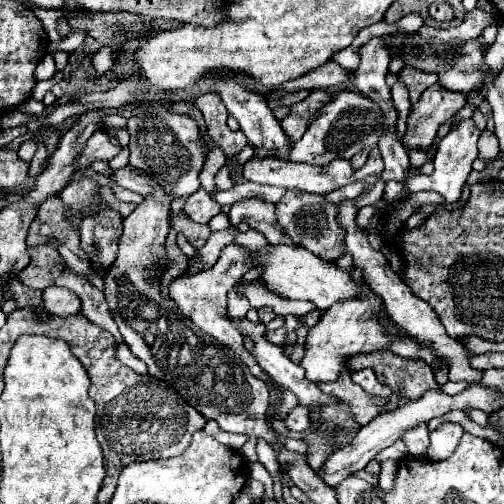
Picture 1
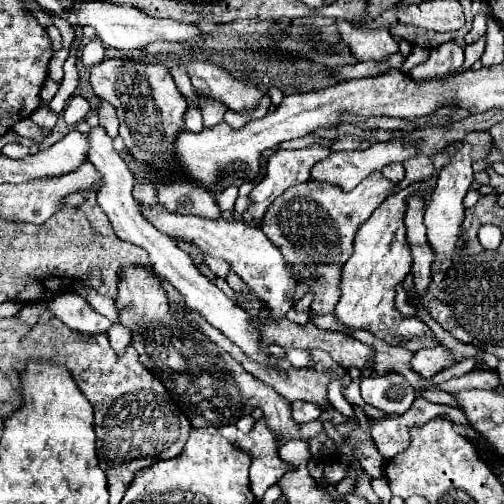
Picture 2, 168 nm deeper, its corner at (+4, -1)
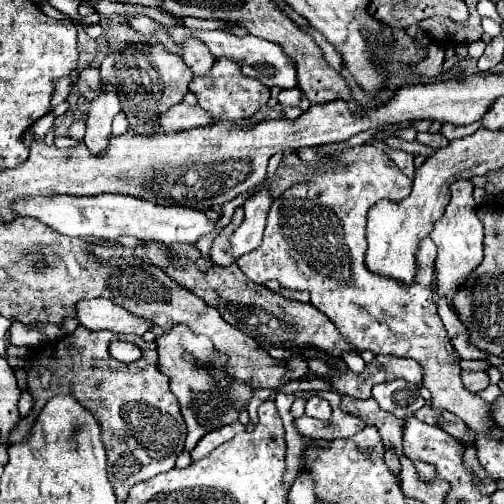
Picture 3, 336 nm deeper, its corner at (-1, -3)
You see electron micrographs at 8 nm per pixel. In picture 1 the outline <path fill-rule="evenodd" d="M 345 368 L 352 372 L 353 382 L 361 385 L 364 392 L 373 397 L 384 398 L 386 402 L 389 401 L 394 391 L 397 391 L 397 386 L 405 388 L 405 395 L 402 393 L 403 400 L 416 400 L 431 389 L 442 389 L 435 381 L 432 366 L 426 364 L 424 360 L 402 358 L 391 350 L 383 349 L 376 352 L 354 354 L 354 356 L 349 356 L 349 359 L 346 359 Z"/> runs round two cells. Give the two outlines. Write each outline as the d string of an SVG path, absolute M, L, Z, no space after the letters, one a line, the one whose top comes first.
M391 350L354 354L346 359L345 368L352 373L365 368L373 370L380 382L392 387L393 391L397 391L397 386L405 388L403 400L416 400L431 389L442 389L435 381L432 366L424 360L402 358Z
M369 368L351 373L351 378L354 383L363 387L364 392L367 392L367 394L373 397L384 398L386 402L389 401L389 398L394 393L392 387L387 387L387 385L382 384L375 375L375 372Z

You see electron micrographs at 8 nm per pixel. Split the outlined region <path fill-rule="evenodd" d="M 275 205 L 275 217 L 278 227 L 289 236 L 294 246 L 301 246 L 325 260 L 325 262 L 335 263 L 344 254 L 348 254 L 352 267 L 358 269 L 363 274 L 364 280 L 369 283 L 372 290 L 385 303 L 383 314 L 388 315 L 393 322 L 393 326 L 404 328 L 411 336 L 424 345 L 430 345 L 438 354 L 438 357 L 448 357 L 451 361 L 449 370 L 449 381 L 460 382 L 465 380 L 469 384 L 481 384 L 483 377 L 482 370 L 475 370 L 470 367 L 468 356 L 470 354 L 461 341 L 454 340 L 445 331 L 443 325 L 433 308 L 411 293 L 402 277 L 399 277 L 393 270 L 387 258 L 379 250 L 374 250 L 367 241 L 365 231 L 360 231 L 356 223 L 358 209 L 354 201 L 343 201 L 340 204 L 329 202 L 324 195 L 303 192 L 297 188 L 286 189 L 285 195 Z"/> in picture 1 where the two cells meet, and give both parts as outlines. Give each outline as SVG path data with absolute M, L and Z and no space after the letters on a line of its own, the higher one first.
M291 188L286 189L285 195L274 205L278 227L289 236L294 246L309 250L325 262L335 263L346 254L346 228L338 222L339 204L329 202L324 195Z
M343 201L339 204L338 222L341 223L343 228L346 228L346 253L350 258L350 262L351 256L353 256L353 262L355 263L352 264L352 267L361 271L364 280L383 299L383 303L385 303L383 314L389 314L389 318L395 322L393 326L404 328L407 333L416 337L417 341L423 342L424 345L432 346L438 357L448 357L448 360L451 361L448 369L449 381L460 382L460 380L465 380L469 384L481 384L483 371L470 367L469 350L462 345L461 341L454 340L447 335L433 308L430 308L429 304L426 304L424 300L420 300L413 295L409 286L402 280L402 277L393 272L387 258L383 256L384 254L370 246L365 231L360 231L355 221L355 216L358 213L358 209L355 206L354 201Z

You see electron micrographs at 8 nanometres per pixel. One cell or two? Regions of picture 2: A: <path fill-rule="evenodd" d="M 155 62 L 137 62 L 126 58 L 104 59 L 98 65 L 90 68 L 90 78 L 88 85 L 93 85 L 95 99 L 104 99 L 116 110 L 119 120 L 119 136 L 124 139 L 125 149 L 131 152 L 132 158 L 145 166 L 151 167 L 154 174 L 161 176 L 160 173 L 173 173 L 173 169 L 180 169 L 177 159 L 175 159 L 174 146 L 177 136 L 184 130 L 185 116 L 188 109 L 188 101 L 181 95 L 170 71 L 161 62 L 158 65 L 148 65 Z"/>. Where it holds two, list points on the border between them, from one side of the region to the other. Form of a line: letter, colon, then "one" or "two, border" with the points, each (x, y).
A: one

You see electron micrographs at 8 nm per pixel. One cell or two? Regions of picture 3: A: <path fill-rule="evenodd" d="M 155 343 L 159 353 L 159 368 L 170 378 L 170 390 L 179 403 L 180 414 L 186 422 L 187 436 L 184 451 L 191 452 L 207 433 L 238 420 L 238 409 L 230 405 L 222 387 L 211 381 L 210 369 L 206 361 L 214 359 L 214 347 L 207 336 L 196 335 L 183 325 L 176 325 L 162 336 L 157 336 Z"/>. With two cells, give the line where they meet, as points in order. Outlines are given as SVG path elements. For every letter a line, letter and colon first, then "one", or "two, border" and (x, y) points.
A: one

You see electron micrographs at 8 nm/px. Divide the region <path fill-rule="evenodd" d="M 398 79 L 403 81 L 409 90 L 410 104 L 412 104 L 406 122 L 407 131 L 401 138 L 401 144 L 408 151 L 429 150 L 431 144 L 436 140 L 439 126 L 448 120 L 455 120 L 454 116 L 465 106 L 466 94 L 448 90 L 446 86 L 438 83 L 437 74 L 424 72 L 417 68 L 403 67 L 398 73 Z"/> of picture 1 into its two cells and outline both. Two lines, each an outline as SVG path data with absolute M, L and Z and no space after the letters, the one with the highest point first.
M403 67L398 73L398 79L403 81L409 90L410 104L415 104L429 86L438 83L437 74L412 67Z
M435 83L429 86L421 97L416 100L415 104L411 105L409 112L409 118L407 118L406 126L407 131L405 136L401 138L401 144L408 151L412 150L429 150L431 144L436 140L436 134L439 130L439 126L447 122L453 121L454 116L463 108L466 104L466 94L457 91L448 90L446 86L441 83Z

